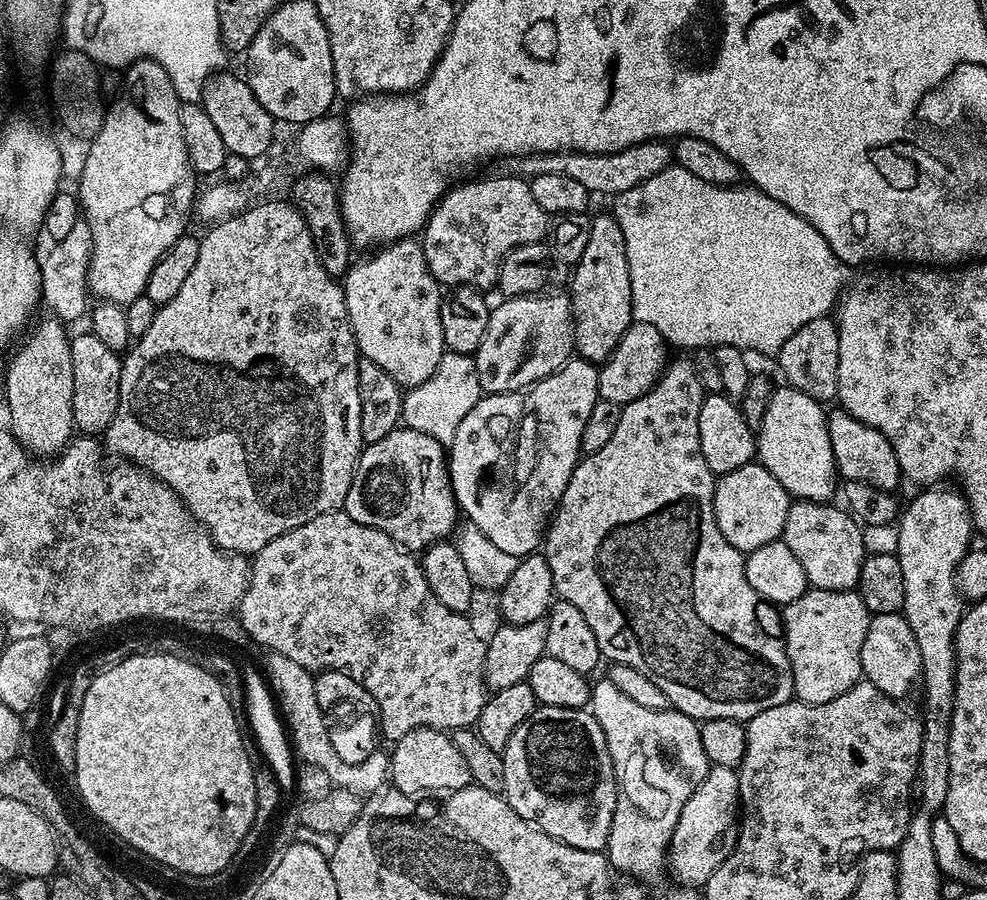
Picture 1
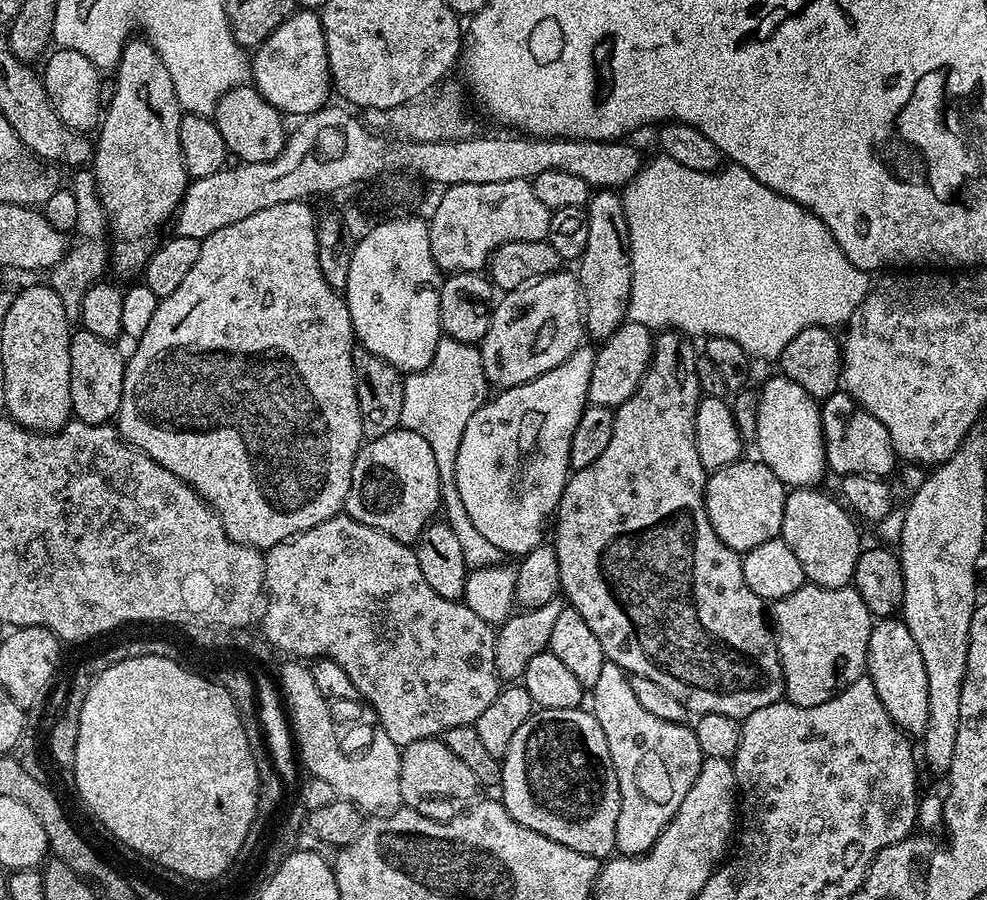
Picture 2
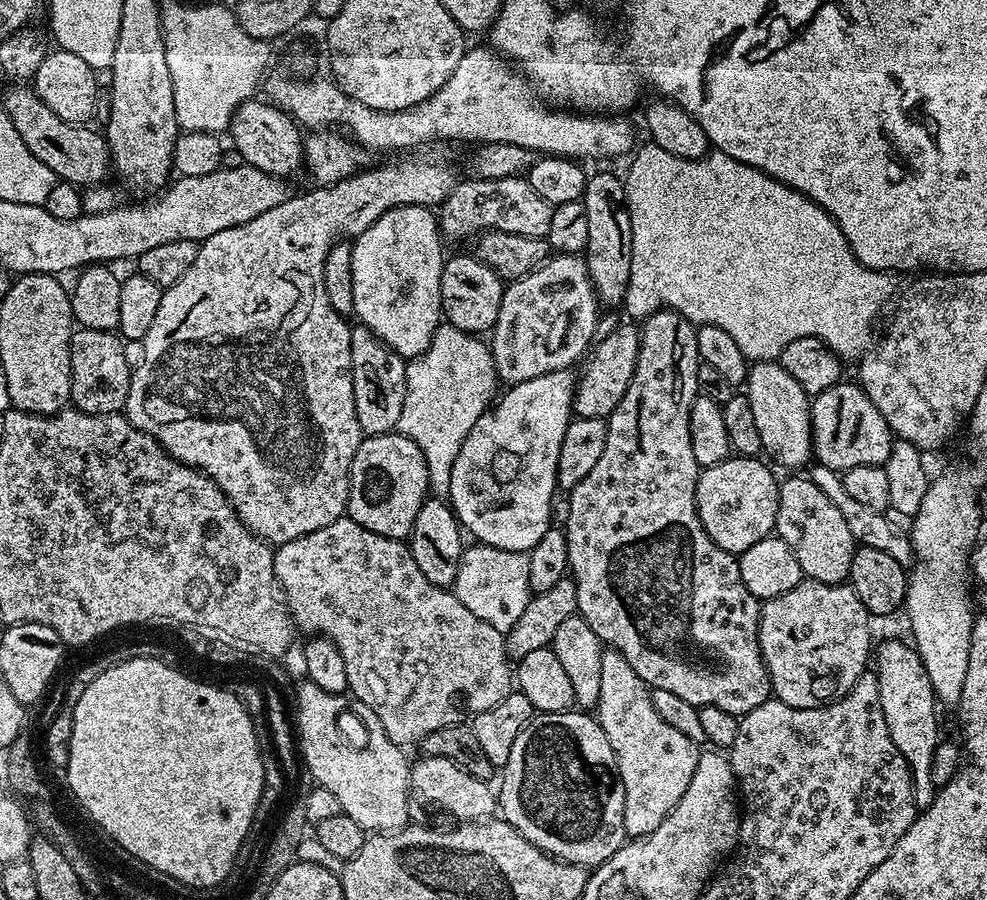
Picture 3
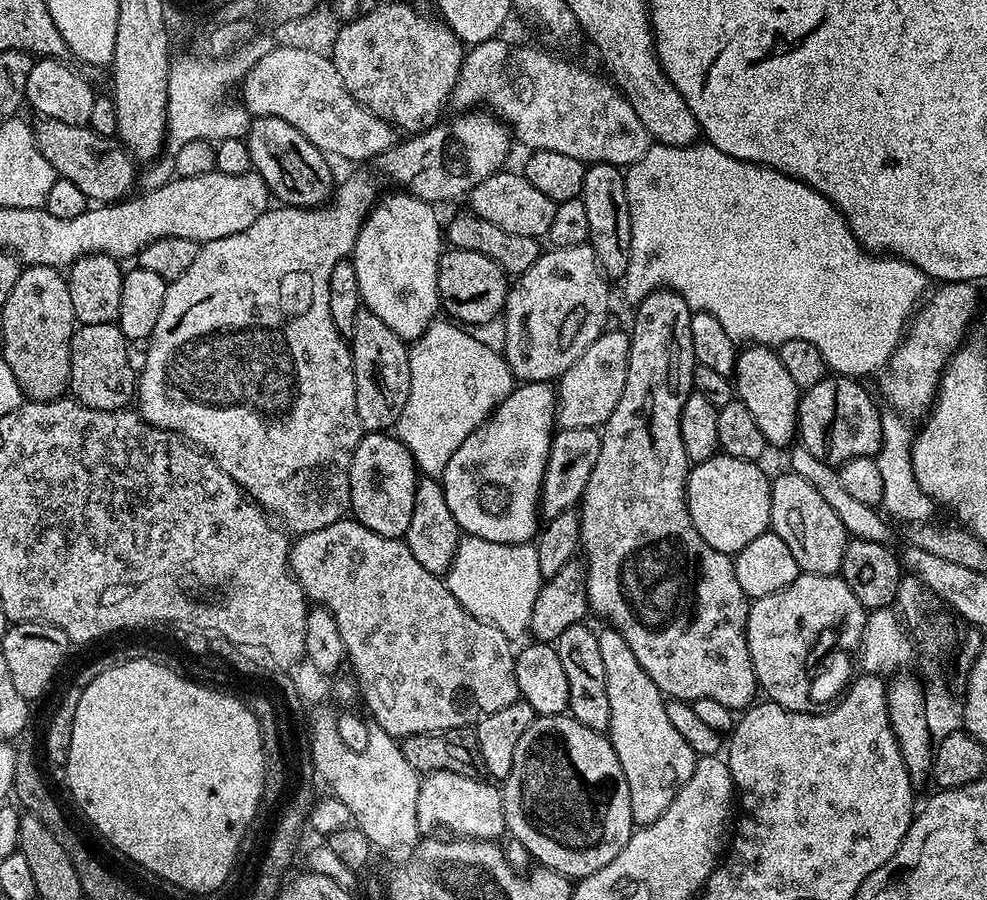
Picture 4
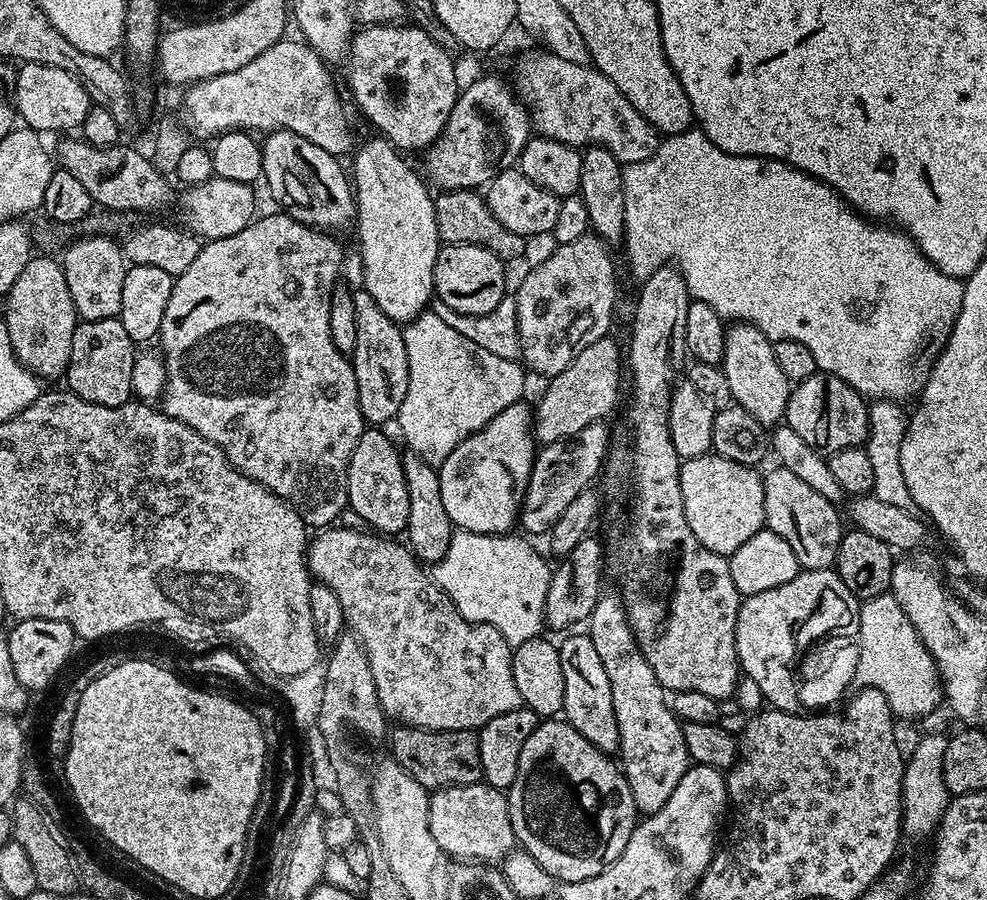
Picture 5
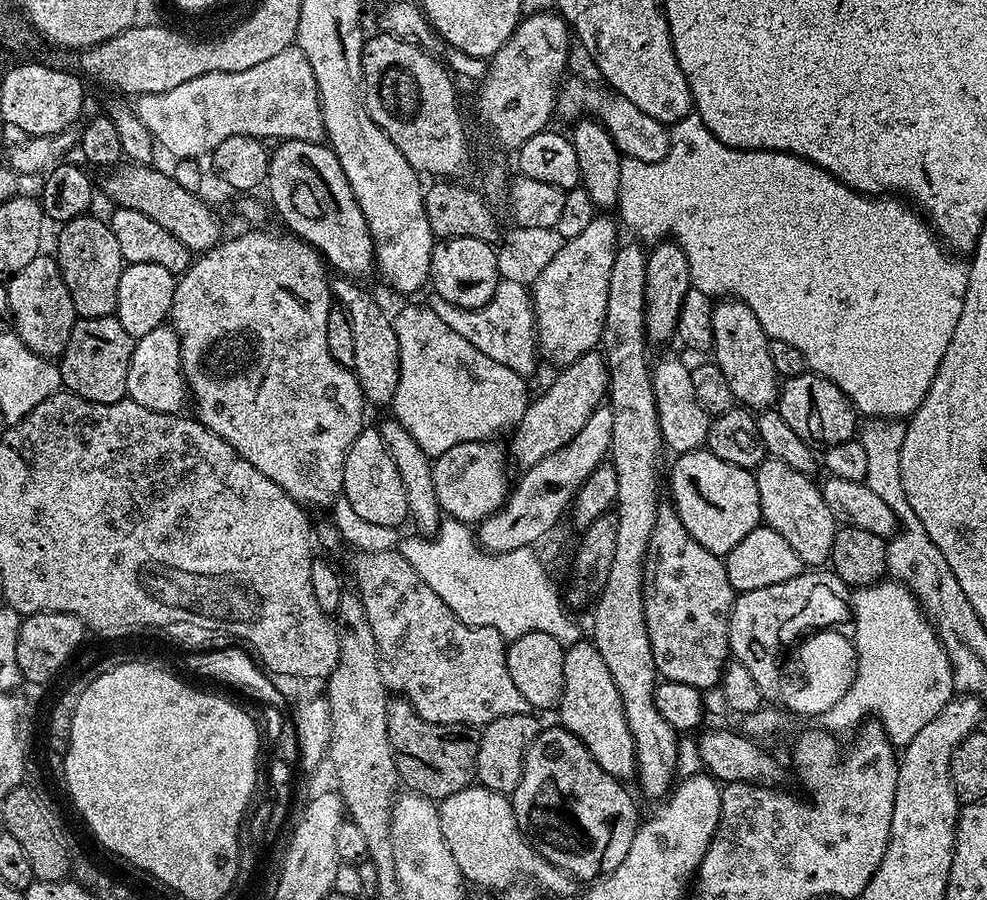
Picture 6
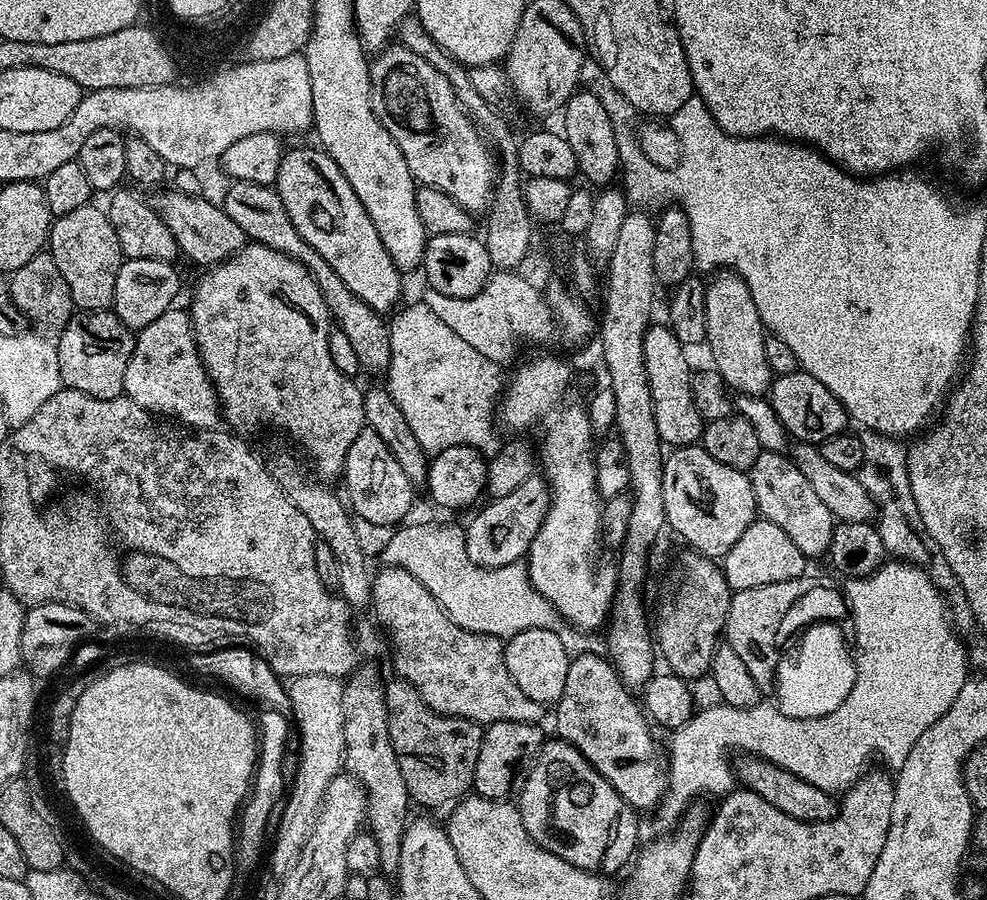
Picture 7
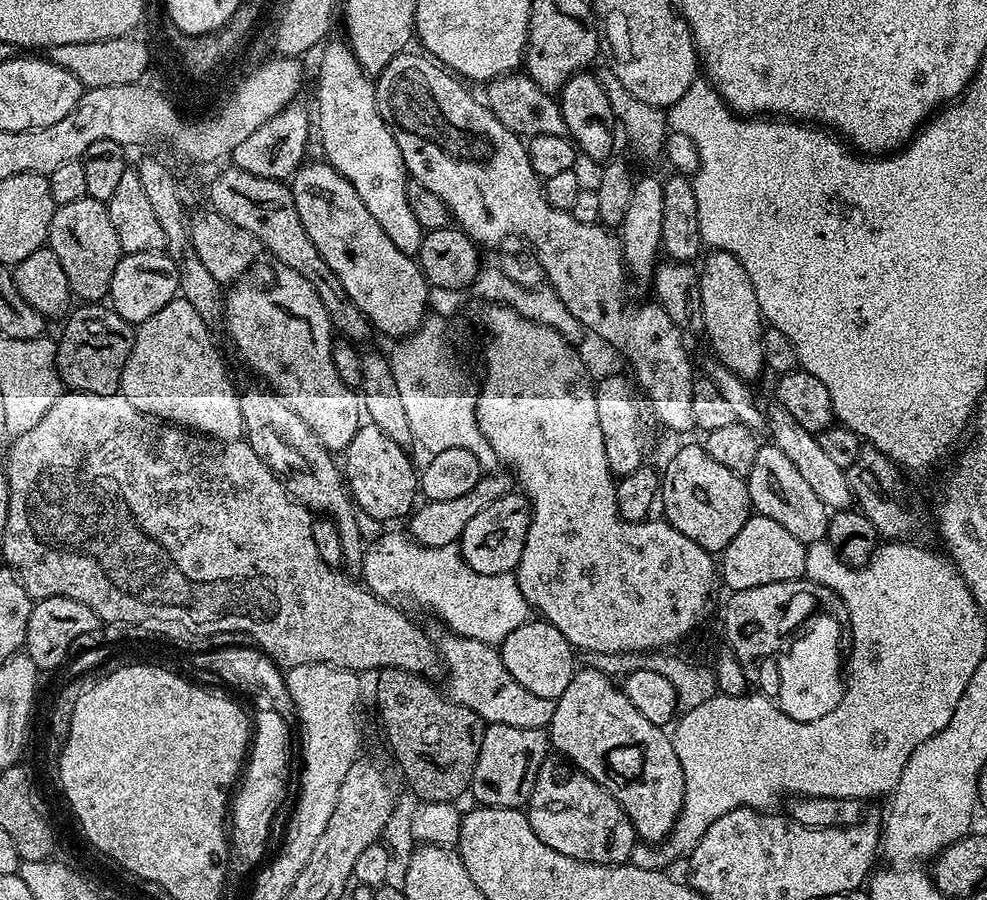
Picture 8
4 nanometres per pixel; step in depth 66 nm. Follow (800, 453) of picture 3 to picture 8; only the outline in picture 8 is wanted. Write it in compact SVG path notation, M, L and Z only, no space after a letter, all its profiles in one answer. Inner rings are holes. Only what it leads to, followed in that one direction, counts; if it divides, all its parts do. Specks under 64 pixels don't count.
M715 250L703 257L704 265L699 265L700 289L702 290L702 314L704 332L716 351L715 359L724 364L745 382L752 382L759 372L765 371L762 358L762 338L766 327L758 306L758 294L754 294L754 282L746 274L746 266L729 252Z

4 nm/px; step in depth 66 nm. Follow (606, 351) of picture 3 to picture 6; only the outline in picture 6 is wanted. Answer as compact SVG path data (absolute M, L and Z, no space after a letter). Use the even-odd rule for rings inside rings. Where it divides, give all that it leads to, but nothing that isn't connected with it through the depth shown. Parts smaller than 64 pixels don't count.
M599 351L582 354L574 363L563 365L557 372L560 373L553 378L552 385L537 400L535 397L529 403L522 418L511 429L510 460L513 465L517 464L517 469L534 466L542 462L542 458L554 454L554 450L566 446L566 442L570 442L570 438L574 438L574 434L586 426L586 418L590 418L590 414L605 403L608 395L608 363Z

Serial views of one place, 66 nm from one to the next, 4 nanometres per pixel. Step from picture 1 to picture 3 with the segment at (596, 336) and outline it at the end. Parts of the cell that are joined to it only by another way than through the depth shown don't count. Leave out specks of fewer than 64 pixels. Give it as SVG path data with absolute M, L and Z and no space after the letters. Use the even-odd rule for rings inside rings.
M592 172L582 197L586 206L587 237L586 263L596 289L596 298L601 305L623 305L624 295L630 282L630 254L632 235L630 234L630 214L624 197L624 181L612 172Z

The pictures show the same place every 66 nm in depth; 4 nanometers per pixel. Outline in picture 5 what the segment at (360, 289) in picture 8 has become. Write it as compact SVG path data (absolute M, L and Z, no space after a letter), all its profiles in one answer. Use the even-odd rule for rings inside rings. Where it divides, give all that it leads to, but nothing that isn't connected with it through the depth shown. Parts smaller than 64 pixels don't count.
M277 128L275 132L267 133L260 145L262 154L262 166L264 167L263 183L268 183L268 192L281 204L287 215L294 217L298 222L309 224L312 228L321 230L336 230L332 228L344 228L353 223L356 215L356 202L354 188L350 183L349 173L346 171L337 157L331 156L322 146L314 146L314 142L306 142L298 134L290 130Z

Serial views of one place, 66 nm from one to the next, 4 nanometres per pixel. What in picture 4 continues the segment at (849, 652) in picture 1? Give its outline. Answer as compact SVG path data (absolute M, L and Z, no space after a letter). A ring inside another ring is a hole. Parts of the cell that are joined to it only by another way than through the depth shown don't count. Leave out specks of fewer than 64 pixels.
M801 572L798 578L794 578L794 582L790 582L790 586L752 600L748 606L746 638L750 646L750 662L754 662L754 674L759 691L763 695L765 692L768 695L765 697L771 703L791 712L813 711L814 702L810 698L810 669L817 663L818 658L823 657L826 650L833 646L839 645L844 650L855 649L863 641L865 619L866 609L858 602L858 598L854 598L854 590L846 586L839 574L827 576Z

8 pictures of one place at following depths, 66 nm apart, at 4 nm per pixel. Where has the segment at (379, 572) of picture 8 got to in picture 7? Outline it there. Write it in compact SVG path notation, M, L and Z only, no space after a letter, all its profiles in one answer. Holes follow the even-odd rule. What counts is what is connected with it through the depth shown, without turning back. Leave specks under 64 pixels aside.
M405 523L397 527L396 532L384 544L385 565L406 570L438 598L438 602L450 614L450 618L458 626L471 632L485 632L491 636L507 638L522 630L545 628L554 630L558 638L562 638L562 646L566 646L569 658L593 652L596 656L607 657L608 645L599 635L582 632L572 627L561 618L558 610L534 590L528 577L527 567L517 562L501 568L483 568L470 562L470 554L466 554L464 528L456 524L440 524L435 528L432 524Z

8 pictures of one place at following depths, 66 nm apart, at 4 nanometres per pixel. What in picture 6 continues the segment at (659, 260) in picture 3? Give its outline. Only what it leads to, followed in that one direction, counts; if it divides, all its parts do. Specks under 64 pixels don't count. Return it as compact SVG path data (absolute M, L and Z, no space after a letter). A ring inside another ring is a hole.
M689 114L671 125L670 131L671 148L661 161L647 164L629 156L620 161L616 208L622 224L624 219L625 226L637 236L633 237L640 242L659 242L665 238L675 240L682 246L686 262L690 262L693 288L713 298L735 298L750 306L750 310L754 310L754 318L762 322L762 330L769 340L790 342L790 346L795 346L802 353L805 365L842 389L861 417L894 420L914 415L930 390L930 382L936 367L942 362L942 356L946 354L946 348L950 346L950 338L954 338L954 326L958 326L958 318L962 318L968 264L960 261L963 259L959 255L945 250L927 219L911 203L895 195L855 192L822 166L789 152L726 146L718 142L710 130L706 130L702 118L695 114Z

